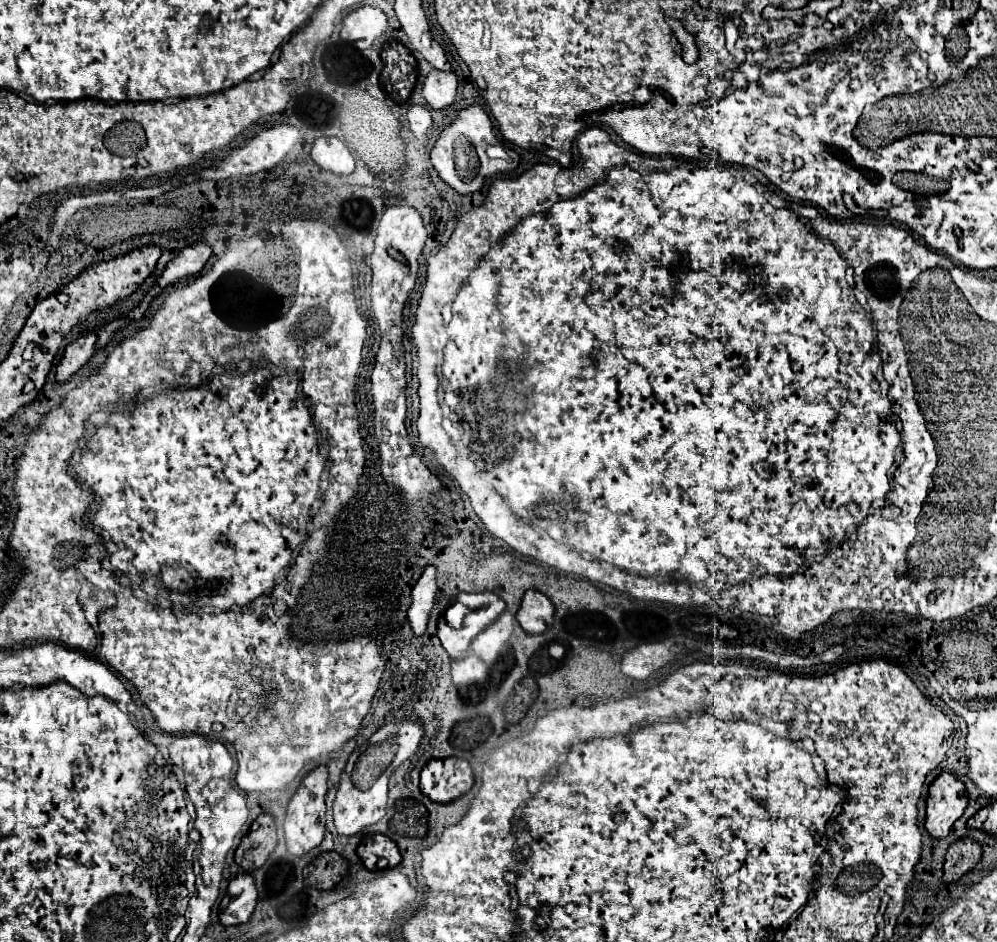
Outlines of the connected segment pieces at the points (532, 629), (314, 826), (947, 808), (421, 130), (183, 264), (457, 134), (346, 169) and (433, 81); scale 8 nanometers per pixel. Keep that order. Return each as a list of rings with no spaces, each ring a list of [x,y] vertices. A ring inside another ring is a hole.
[[[529,589],[523,595],[521,607],[517,611],[517,621],[527,633],[543,633],[553,623],[553,603],[547,595]]]
[[[319,765],[307,773],[307,777],[301,781],[297,793],[289,801],[287,817],[283,823],[289,853],[301,857],[321,843],[323,833],[325,833],[325,793],[327,793],[327,767]]]
[[[943,771],[929,789],[925,829],[935,839],[949,835],[951,825],[963,815],[967,807],[967,787],[955,773]]]
[[[411,105],[407,111],[407,119],[409,119],[409,129],[413,131],[415,137],[421,137],[427,133],[427,129],[431,127],[431,113],[427,107],[421,105]]]
[[[199,241],[195,245],[183,247],[165,267],[165,271],[161,273],[161,277],[157,279],[154,289],[161,291],[163,287],[187,277],[187,275],[195,275],[203,269],[203,265],[207,263],[207,259],[211,257],[211,247],[207,245],[207,241]]]
[[[471,105],[463,111],[459,111],[457,119],[441,131],[439,139],[435,141],[435,145],[431,149],[431,163],[445,183],[449,183],[457,193],[469,195],[469,193],[475,193],[481,189],[483,179],[497,175],[497,173],[499,175],[509,173],[517,167],[517,157],[515,157],[515,161],[505,161],[505,159],[491,159],[487,155],[487,147],[495,145],[495,143],[497,143],[497,137],[495,137],[491,119],[483,111],[483,107]]]
[[[317,137],[311,147],[311,159],[319,167],[333,171],[337,175],[353,173],[353,169],[357,167],[355,157],[359,155],[349,151],[347,145],[337,137]]]
[[[431,69],[423,83],[423,97],[431,109],[445,109],[455,101],[457,77],[453,71]]]

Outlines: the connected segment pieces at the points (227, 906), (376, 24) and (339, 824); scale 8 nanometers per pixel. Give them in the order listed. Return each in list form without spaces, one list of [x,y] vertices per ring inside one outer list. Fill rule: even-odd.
[[[239,875],[229,887],[227,897],[219,905],[219,919],[223,925],[239,925],[249,921],[257,903],[257,887],[251,875]],[[235,895],[233,901],[229,897]]]
[[[359,7],[343,17],[341,21],[341,39],[347,43],[365,39],[373,43],[379,35],[387,31],[387,17],[381,9],[375,7]]]
[[[357,751],[349,757],[349,761],[343,769],[341,783],[339,783],[339,789],[337,789],[337,797],[333,801],[335,827],[341,835],[355,835],[363,827],[369,827],[369,825],[377,823],[385,815],[387,783],[389,783],[391,771],[395,769],[395,765],[391,765],[375,781],[375,785],[371,789],[359,791],[351,783],[351,771],[353,771],[355,759],[357,759]]]

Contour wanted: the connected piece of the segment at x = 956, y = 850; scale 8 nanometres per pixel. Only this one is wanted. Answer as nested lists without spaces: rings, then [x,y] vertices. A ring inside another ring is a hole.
[[[969,837],[953,841],[945,855],[945,875],[943,881],[951,883],[973,869],[981,859],[981,845]]]

